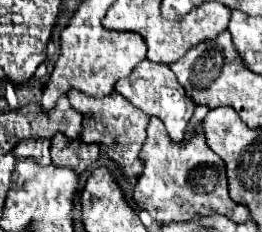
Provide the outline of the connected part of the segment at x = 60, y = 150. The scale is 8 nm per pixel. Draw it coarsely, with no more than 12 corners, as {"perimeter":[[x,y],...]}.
{"perimeter":[[54,135],[52,163],[84,173],[100,145]]}

